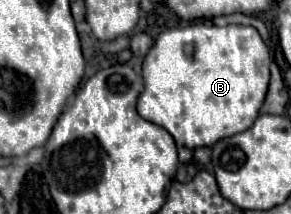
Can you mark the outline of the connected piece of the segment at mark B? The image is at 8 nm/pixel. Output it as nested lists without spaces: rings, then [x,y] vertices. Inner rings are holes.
[[[193,23],[163,31],[143,61],[145,89],[137,111],[167,129],[177,147],[197,149],[247,131],[259,117],[269,87],[269,51],[255,27]]]

